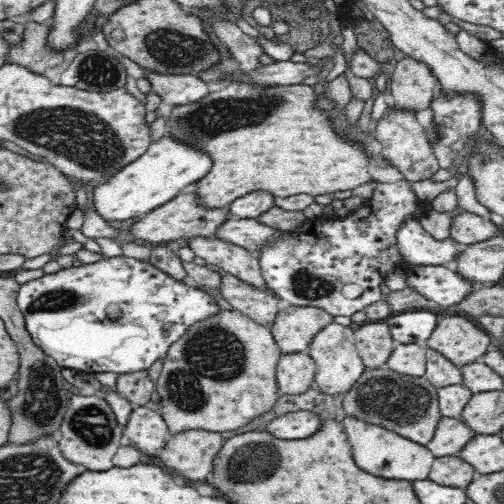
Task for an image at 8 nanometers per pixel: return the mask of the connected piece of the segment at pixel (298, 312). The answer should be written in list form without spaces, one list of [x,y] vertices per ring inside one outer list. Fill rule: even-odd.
[[[291,305],[278,312],[270,329],[282,353],[307,352],[314,336],[334,318],[324,308]]]

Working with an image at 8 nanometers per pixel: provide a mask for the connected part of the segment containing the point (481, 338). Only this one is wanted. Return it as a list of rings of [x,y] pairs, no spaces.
[[[450,313],[437,318],[436,328],[425,347],[440,351],[458,366],[476,362],[487,353],[492,337],[470,316]]]

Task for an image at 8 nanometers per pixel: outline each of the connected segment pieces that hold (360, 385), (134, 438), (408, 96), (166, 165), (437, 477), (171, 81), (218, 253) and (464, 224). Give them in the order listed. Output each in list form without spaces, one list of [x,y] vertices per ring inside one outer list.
[[[380,368],[365,370],[356,384],[345,393],[343,408],[348,415],[356,416],[369,423],[374,423],[388,430],[393,430],[398,434],[423,445],[427,445],[436,432],[436,426],[442,418],[442,411],[438,400],[437,388],[425,376],[403,375],[390,368]]]
[[[144,405],[132,411],[124,427],[123,434],[146,456],[156,456],[172,435],[158,410],[152,410]]]
[[[404,54],[396,62],[396,68],[388,80],[388,91],[394,97],[393,105],[388,108],[414,109],[414,111],[428,108],[436,84],[438,79],[428,64]]]
[[[166,134],[153,140],[141,157],[124,166],[116,176],[96,187],[92,204],[107,221],[142,217],[176,198],[190,184],[202,180],[211,168],[212,155],[208,151]]]
[[[458,454],[435,457],[428,479],[442,486],[467,488],[476,476],[475,467]]]
[[[149,72],[149,81],[152,86],[152,95],[161,102],[184,106],[200,102],[210,94],[208,84],[198,75],[182,74],[156,74]]]
[[[200,235],[187,239],[187,246],[193,250],[195,256],[204,258],[208,264],[218,265],[224,272],[234,275],[260,289],[268,289],[262,275],[259,258],[248,249],[216,236],[205,237]]]
[[[466,211],[462,212],[460,216],[454,216],[449,232],[456,242],[472,245],[490,240],[498,234],[499,228],[500,226],[490,220],[484,220],[482,216]]]

